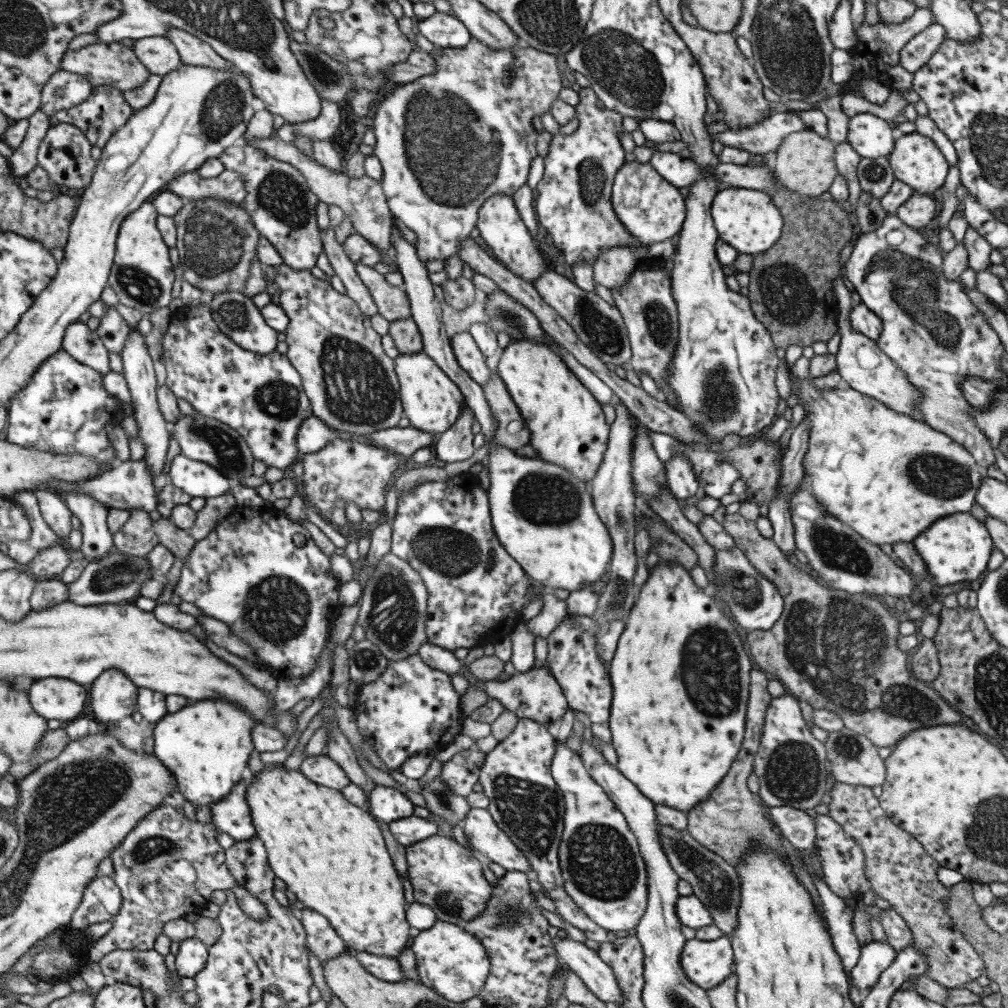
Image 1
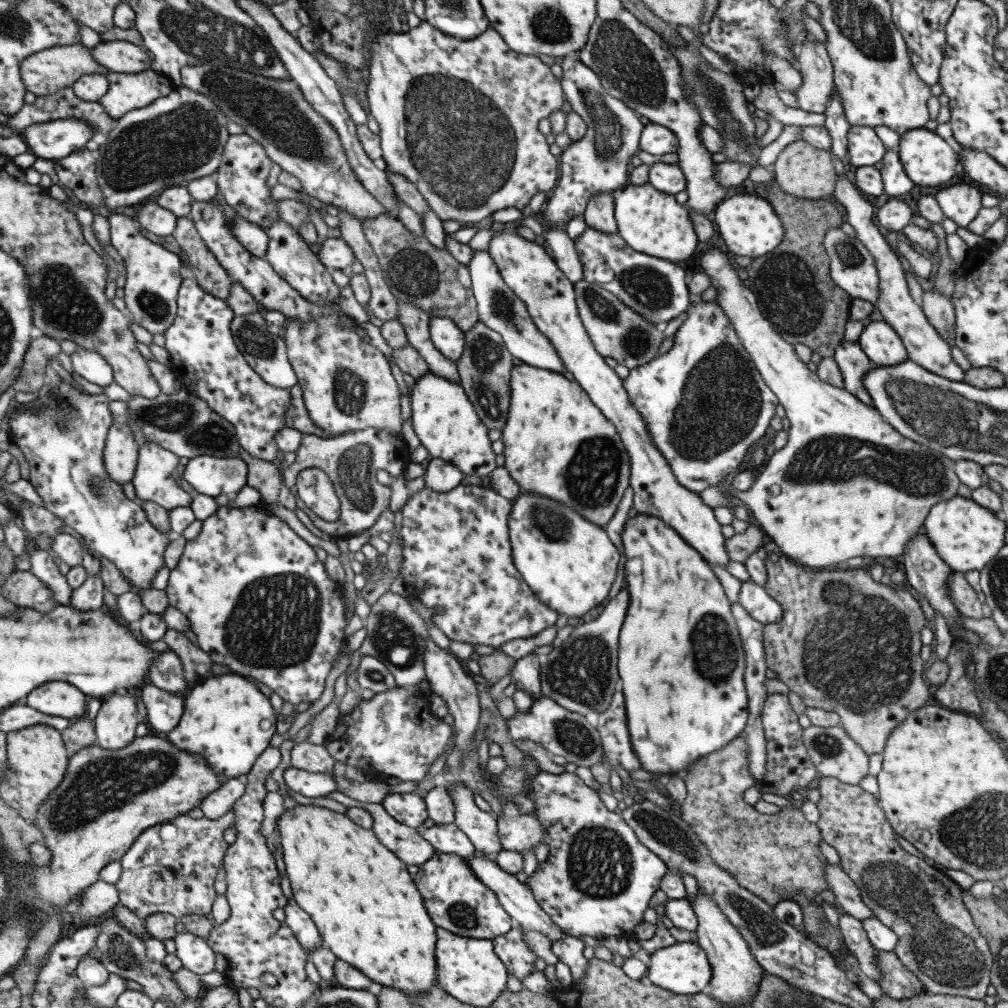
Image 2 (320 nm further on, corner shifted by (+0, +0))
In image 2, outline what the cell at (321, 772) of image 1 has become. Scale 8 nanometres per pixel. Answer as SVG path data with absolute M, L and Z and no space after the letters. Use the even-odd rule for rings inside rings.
M292 767L283 772L283 781L287 789L307 798L325 797L337 786L332 774L309 773Z

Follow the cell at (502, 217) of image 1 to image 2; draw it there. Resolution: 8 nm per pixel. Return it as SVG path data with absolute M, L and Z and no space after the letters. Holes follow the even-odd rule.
M501 230L501 233L491 237L486 252L497 267L503 283L523 302L531 323L553 345L573 381L615 427L629 457L628 486L633 489L632 506L636 512L662 520L706 562L725 568L730 558L724 549L721 525L715 520L712 508L699 498L698 493L687 490L675 480L667 461L653 446L642 417L633 409L623 389L622 380L603 361L603 357L594 349L593 343L589 341L583 329L577 314L573 283L569 282L557 268L539 240L527 241L516 232Z

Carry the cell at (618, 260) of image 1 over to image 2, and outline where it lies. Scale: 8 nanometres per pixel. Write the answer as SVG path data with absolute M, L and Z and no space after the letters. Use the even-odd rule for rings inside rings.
M602 192L593 195L588 200L582 217L586 226L593 227L605 234L615 234L617 232L616 222L613 216L615 194Z

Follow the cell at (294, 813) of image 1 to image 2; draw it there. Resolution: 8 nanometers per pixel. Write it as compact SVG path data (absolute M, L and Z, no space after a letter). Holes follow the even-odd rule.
M297 804L292 810L283 812L276 820L279 841L285 864L285 874L289 880L292 892L292 899L302 908L314 922L318 930L322 945L327 947L339 960L350 964L353 968L360 970L371 982L376 982L381 986L390 986L400 990L408 996L416 996L420 992L428 992L436 984L436 962L434 955L434 944L436 941L436 926L431 922L419 891L414 886L413 880L406 872L406 866L388 849L385 848L369 828L361 828L355 824L345 814L331 812L327 808L315 806L303 806Z

